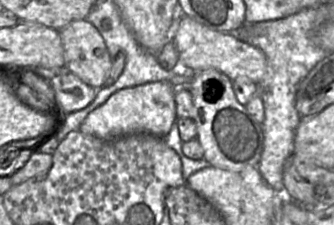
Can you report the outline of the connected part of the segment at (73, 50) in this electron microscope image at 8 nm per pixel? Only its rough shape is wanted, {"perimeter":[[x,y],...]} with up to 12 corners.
{"perimeter":[[76,20],[59,34],[65,67],[102,88],[112,58],[98,30]]}

